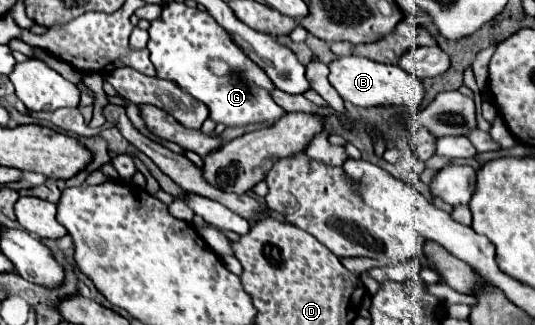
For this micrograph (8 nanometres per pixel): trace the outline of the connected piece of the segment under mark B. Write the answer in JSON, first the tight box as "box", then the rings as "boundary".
{"box":[329,57,423,109],"boundary":[[[337,57],[329,63],[329,83],[337,89],[337,93],[359,107],[375,107],[375,105],[405,105],[409,109],[419,109],[423,101],[423,85],[399,65],[377,63],[367,57]]]}

